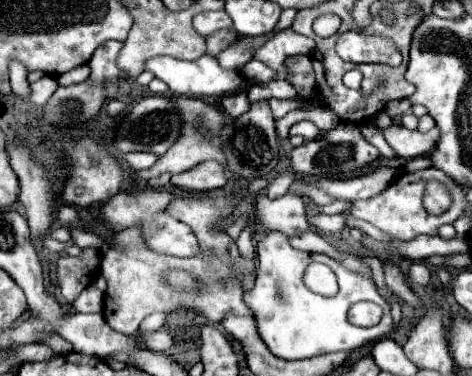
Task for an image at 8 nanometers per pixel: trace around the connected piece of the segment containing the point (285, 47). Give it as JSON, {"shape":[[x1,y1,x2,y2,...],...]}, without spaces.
{"shape":[[284,29,280,33,276,33,270,41,266,41,266,45,262,45,254,53,254,59,266,63,268,67,272,67,278,73,278,77,286,79,284,59,292,53,312,53,314,47,316,47,314,39,298,35,292,29]]}

